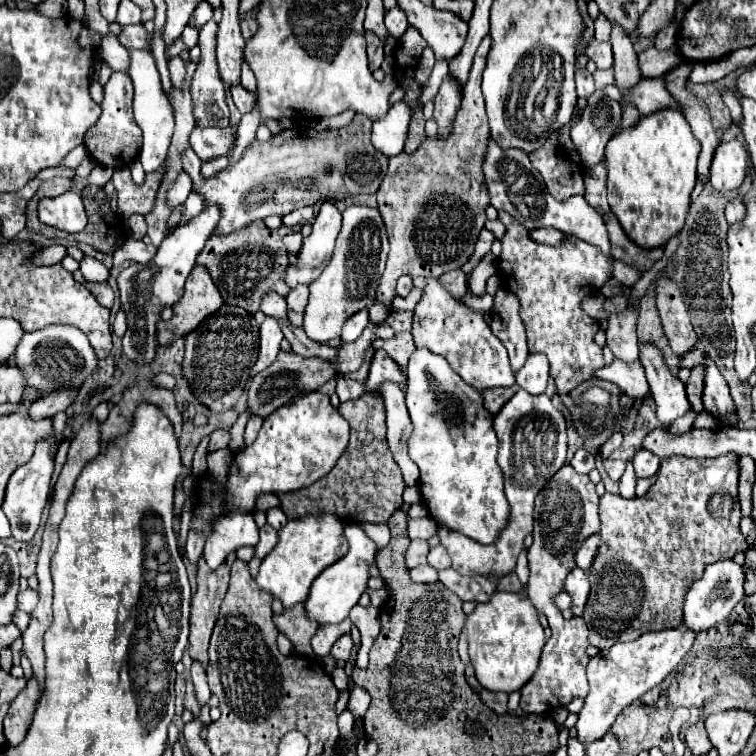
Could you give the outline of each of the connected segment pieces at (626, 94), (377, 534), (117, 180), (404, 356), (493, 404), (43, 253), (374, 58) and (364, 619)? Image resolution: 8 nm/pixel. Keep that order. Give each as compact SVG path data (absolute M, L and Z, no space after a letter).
M663 77L657 79L645 79L639 81L635 87L623 91L615 83L605 85L603 93L619 103L631 103L633 107L639 109L641 115L647 115L649 111L657 111L659 107L677 107L675 101L671 101L667 89L663 89Z
M367 523L363 527L365 527L365 533L377 543L379 549L389 543L389 527L387 525L371 525L371 523Z
M127 167L123 171L115 171L111 181L117 191L117 215L121 219L129 219L133 213L149 213L153 207L155 191L159 187L159 177L161 169L155 171L155 175L147 175L143 187L135 187Z
M397 333L395 339L389 339L389 341L379 339L379 343L375 343L375 349L383 349L391 359L395 359L395 363L399 363L403 371L407 371L407 361L415 351L415 345L411 339L411 333Z
M517 385L497 387L497 389L485 389L481 395L483 395L485 403L487 403L487 409L489 409L493 415L497 415L497 413L501 411L501 407L515 395L517 389L519 389Z
M49 245L43 247L39 253L35 253L35 257L31 257L29 261L35 265L57 265L61 263L61 259L67 255L67 249L63 245Z
M365 31L365 39L367 39L367 55L369 55L369 69L375 71L381 67L383 63L383 43L379 41L379 37L371 31Z
M355 605L355 607L351 609L349 619L353 621L353 625L355 625L355 627L359 629L359 633L361 633L361 649L359 649L359 653L357 653L357 665L359 665L359 667L367 667L367 663L369 663L367 655L369 655L369 649L371 649L373 639L375 639L377 633L379 633L379 615L377 615L377 613L379 613L379 611L377 611L373 605L369 605L369 607Z

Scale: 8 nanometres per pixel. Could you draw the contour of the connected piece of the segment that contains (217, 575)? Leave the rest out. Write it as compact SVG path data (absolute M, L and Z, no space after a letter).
M203 559L197 567L197 593L191 601L191 633L189 633L189 653L207 667L207 647L209 637L219 613L223 595L227 593L229 567L223 565L219 571L211 571Z

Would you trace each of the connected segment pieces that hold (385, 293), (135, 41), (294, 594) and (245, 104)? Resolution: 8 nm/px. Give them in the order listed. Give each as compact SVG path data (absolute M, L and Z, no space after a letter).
M487 35L473 59L469 79L463 87L461 107L447 137L427 137L415 153L401 153L389 159L389 169L377 191L379 213L387 227L389 257L377 287L377 299L385 305L395 297L395 281L401 275L439 277L459 269L473 253L479 231L487 217L489 191L483 175L483 161L489 143L489 125L481 89L485 59L491 49Z
M143 25L123 27L123 33L119 35L119 41L121 41L125 47L133 47L133 45L137 45L139 49L151 49L153 33L147 33L147 29L145 29Z
M321 515L311 519L293 519L279 529L279 543L263 559L255 583L269 591L283 603L283 609L291 609L297 603L305 603L313 579L325 571L331 563L339 561L347 553L347 541L343 537L343 521L333 515Z
M233 85L231 95L239 113L249 113L255 107L255 95L247 91L243 85Z

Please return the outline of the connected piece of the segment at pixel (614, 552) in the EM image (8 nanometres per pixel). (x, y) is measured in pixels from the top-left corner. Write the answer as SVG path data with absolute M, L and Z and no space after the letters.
M727 453L715 459L695 459L685 455L673 455L661 461L657 481L647 495L635 499L623 499L605 491L599 503L601 517L601 551L591 565L591 595L583 619L589 627L589 645L597 649L609 649L617 641L633 641L649 631L663 631L679 627L683 621L683 595L687 587L709 563L731 559L737 551L745 551L749 545L739 531L739 499L737 499L737 475L735 453Z

